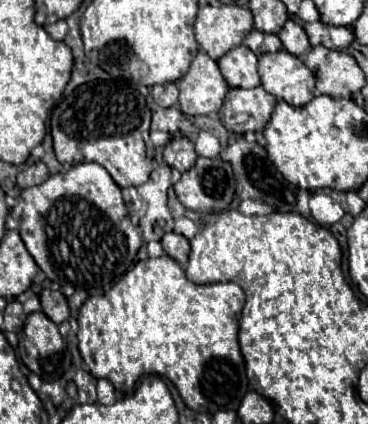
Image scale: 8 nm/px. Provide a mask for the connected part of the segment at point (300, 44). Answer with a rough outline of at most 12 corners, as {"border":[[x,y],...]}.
{"border":[[293,19],[283,25],[279,39],[285,51],[303,57],[309,49],[305,29]]}

